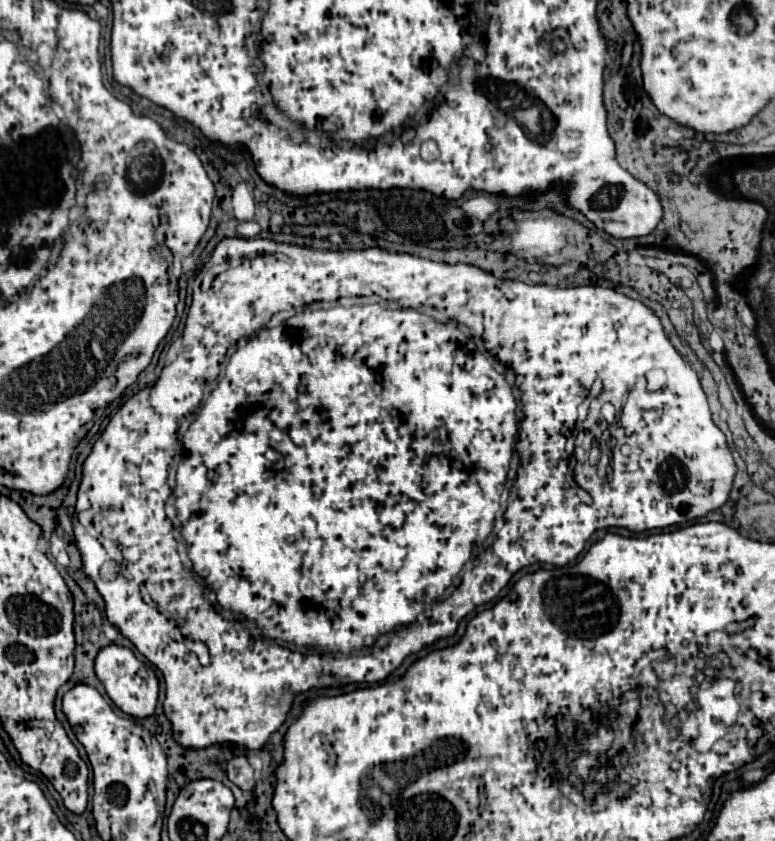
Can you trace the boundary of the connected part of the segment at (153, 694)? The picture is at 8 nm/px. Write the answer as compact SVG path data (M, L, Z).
M117 644L105 646L97 654L95 672L97 672L97 678L103 682L107 696L113 700L113 704L119 710L123 710L125 714L129 714L133 718L153 716L155 706L157 706L157 698L159 698L159 680L153 672L153 668L149 668L145 662L137 660L129 648L123 648Z

